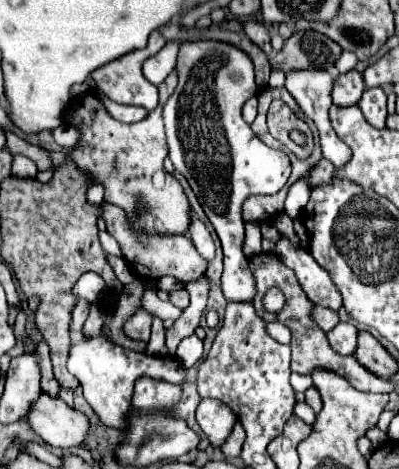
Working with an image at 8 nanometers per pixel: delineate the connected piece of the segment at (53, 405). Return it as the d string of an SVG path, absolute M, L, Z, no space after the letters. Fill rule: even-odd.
M44 393L34 403L34 409L30 409L28 423L44 443L58 449L78 447L86 439L90 427L84 413L68 407L62 399L52 399Z

